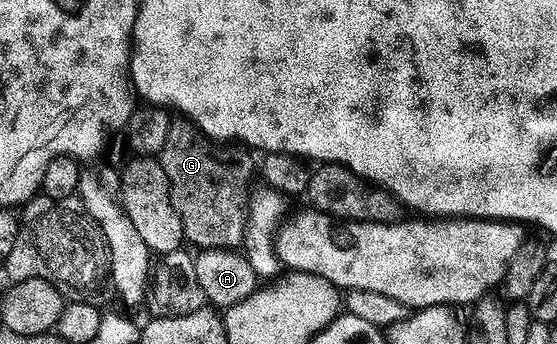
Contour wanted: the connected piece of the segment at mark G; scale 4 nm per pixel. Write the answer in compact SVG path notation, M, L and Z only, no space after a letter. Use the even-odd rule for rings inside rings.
M171 119L168 142L164 142L160 159L164 174L168 174L172 206L176 214L180 214L180 226L187 245L195 244L195 249L198 250L238 250L243 247L246 228L250 222L250 187L254 184L254 176L256 180L256 160L249 155L253 156L249 151L210 139L191 120Z

